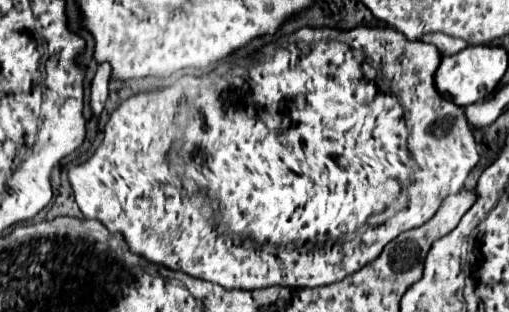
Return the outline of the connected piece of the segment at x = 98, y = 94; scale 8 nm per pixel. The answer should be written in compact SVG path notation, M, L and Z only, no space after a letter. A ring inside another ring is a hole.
M99 64L97 74L95 74L93 82L91 82L91 108L93 108L95 116L101 114L103 104L107 100L109 80L111 80L111 66L109 64Z

